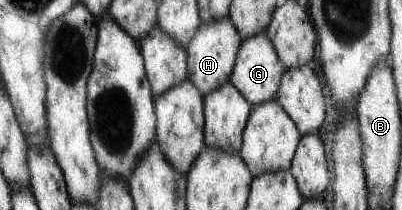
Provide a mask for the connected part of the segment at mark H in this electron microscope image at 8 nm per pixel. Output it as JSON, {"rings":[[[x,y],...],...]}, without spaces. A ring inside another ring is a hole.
{"rings":[[[229,16],[199,25],[197,33],[189,39],[189,45],[184,50],[187,55],[187,76],[195,89],[201,93],[201,97],[205,97],[209,91],[221,87],[223,83],[229,82],[229,75],[233,71],[233,63],[235,63],[235,56],[241,42],[242,39],[239,37],[237,29],[233,27]]]}

